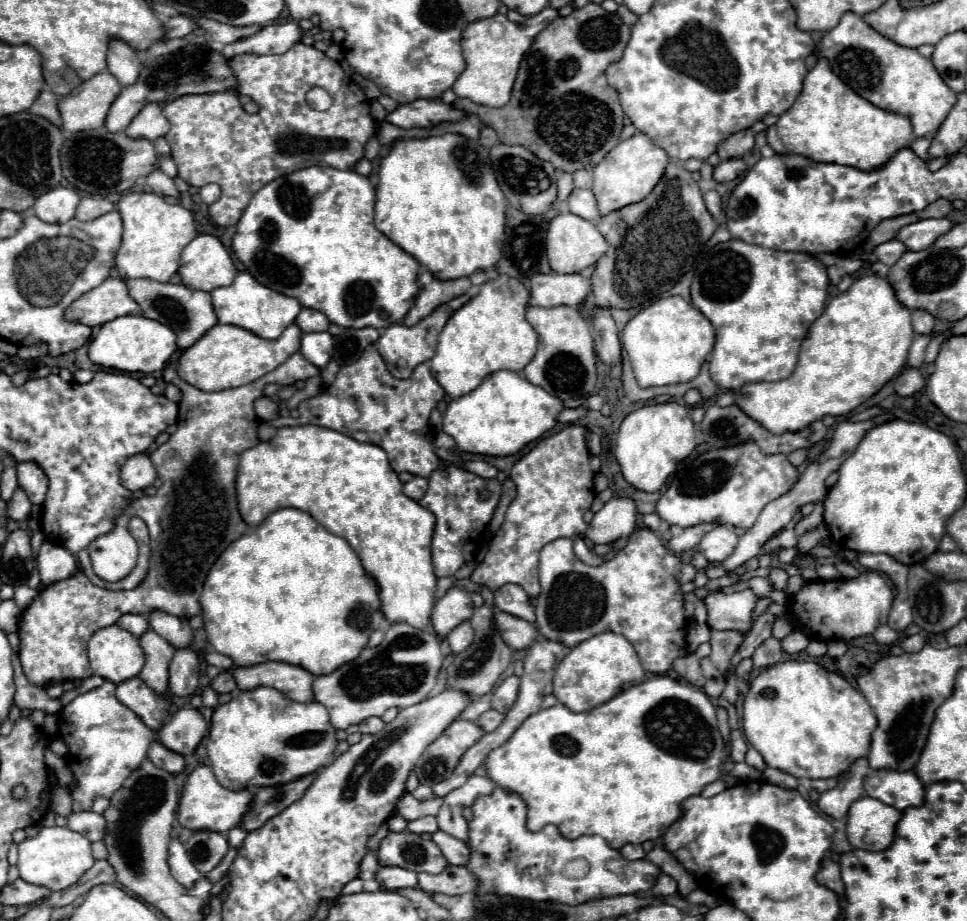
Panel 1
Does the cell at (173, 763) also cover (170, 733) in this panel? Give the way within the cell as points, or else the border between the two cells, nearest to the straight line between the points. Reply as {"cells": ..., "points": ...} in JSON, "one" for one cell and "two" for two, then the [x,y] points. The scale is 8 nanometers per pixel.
{"cells":"two","points":[[157,740],[162,745],[164,745],[166,749],[170,749],[170,751],[174,751],[174,753],[178,753],[178,755],[185,756]]}

